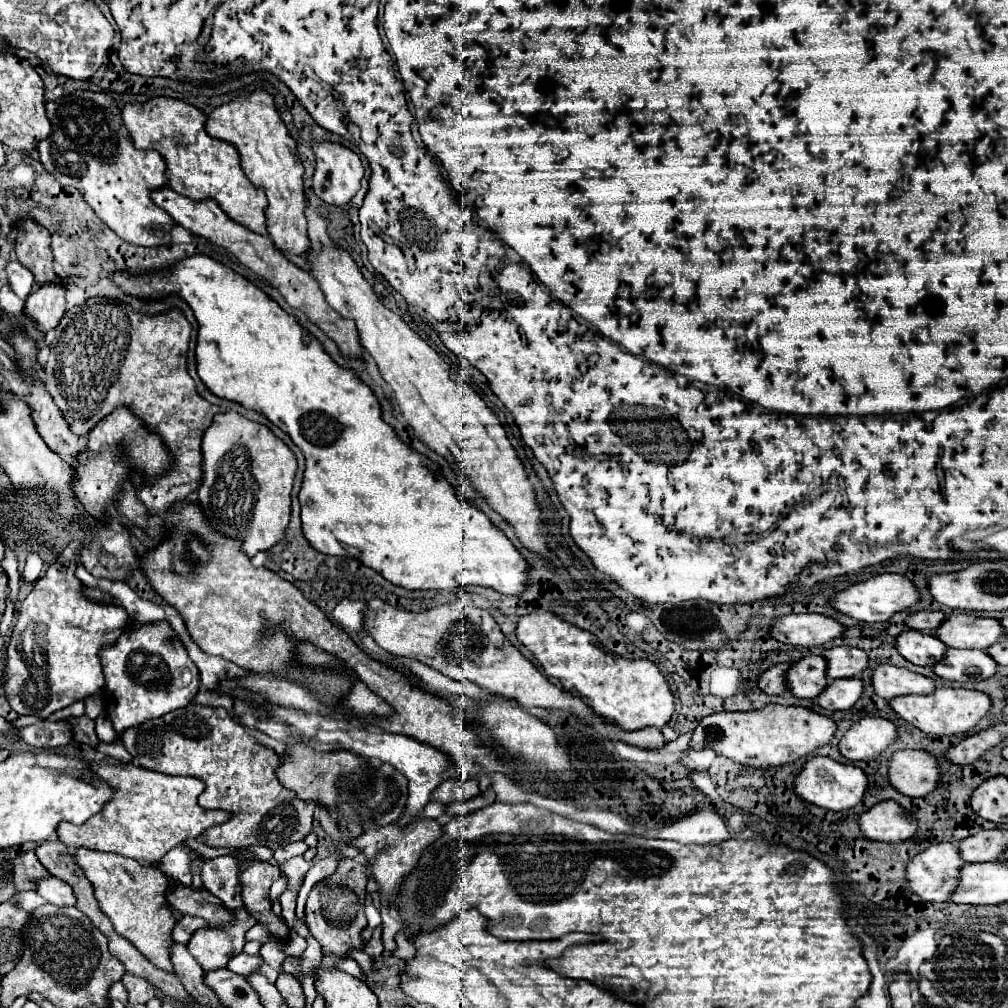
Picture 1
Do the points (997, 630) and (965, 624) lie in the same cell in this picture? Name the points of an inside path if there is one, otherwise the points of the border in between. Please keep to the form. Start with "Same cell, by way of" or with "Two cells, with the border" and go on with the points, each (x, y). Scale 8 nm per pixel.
Same cell, by way of (979, 630)

